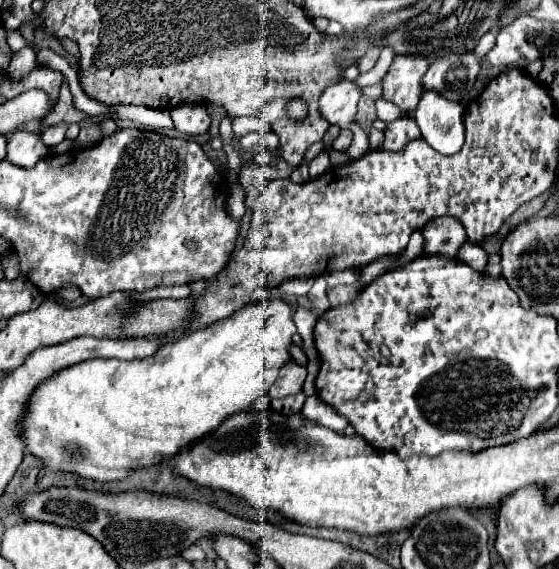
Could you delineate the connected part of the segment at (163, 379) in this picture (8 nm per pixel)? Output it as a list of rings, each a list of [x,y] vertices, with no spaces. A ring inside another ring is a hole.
[[[266,299],[266,301],[250,303],[250,305],[242,307],[242,309],[238,309],[236,313],[232,313],[228,319],[222,319],[222,321],[216,321],[216,323],[204,327],[204,329],[192,331],[192,333],[180,337],[178,341],[170,341],[170,343],[166,343],[164,347],[160,347],[150,357],[132,359],[132,361],[120,361],[120,359],[88,359],[86,363],[78,363],[78,365],[72,365],[72,367],[66,367],[66,369],[58,371],[56,375],[52,375],[52,379],[44,381],[34,391],[34,395],[32,395],[30,403],[28,403],[28,411],[26,411],[28,415],[24,415],[24,421],[22,421],[22,429],[24,429],[24,437],[26,437],[26,449],[32,455],[36,455],[38,459],[42,459],[54,471],[70,471],[70,473],[78,473],[80,477],[96,479],[96,481],[124,479],[134,469],[158,465],[160,459],[176,455],[190,441],[194,441],[194,439],[198,439],[198,437],[214,431],[216,425],[220,425],[226,417],[252,407],[254,401],[270,389],[270,385],[274,383],[280,367],[284,363],[288,363],[288,359],[292,359],[290,353],[288,353],[288,349],[292,345],[292,335],[296,333],[294,313],[296,313],[296,309],[288,301],[284,301],[284,299]]]

